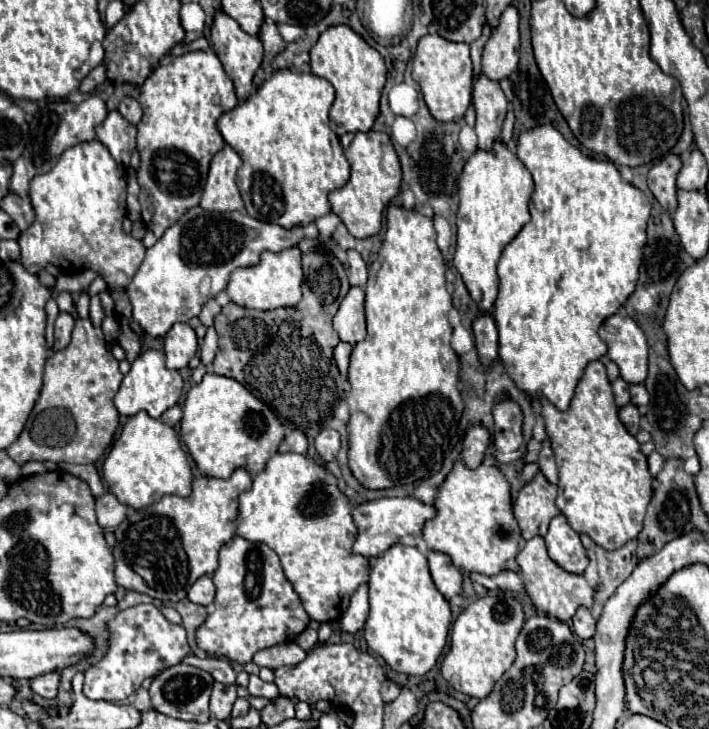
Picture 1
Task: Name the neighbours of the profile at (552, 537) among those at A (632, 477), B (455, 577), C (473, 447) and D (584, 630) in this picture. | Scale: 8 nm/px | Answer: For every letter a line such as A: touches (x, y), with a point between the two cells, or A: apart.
A: touches (569, 524)
B: apart
C: apart
D: apart

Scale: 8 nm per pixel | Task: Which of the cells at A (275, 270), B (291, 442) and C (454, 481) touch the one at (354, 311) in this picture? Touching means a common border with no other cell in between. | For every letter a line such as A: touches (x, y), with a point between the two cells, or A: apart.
A: apart
B: apart
C: apart

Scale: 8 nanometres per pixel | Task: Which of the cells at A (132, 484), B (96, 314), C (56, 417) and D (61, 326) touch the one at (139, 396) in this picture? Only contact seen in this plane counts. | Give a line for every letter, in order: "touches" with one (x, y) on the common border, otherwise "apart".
A: touches (147, 413)
B: apart
C: touches (114, 396)
D: apart

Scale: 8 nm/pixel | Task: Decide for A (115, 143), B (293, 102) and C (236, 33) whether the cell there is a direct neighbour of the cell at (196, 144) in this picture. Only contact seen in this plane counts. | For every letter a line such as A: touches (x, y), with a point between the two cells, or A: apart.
A: touches (135, 137)
B: touches (218, 119)
C: touches (225, 72)

